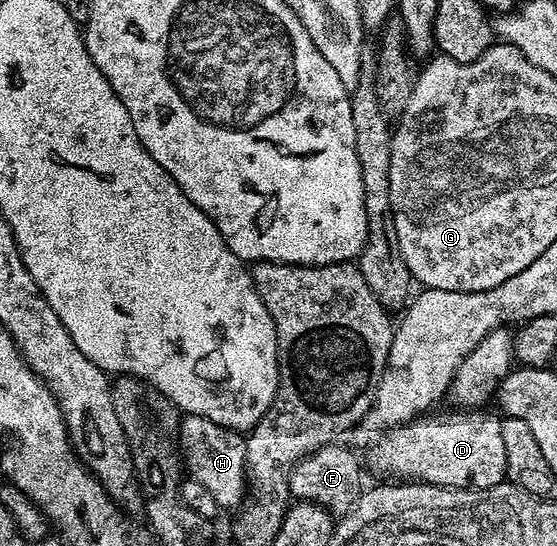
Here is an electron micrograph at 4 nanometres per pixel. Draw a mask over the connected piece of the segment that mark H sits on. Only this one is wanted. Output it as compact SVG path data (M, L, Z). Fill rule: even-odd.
M184 414L180 419L180 448L187 473L208 489L221 508L232 512L245 501L249 489L248 460L246 438L241 431L214 424L214 420L206 420L206 416Z

